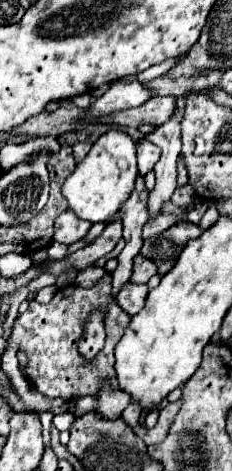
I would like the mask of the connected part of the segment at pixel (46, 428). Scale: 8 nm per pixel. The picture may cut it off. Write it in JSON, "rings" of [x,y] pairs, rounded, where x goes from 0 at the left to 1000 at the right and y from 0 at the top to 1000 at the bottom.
{"rings":[[[216,868],[168,873],[164,881],[181,900],[181,926],[190,947],[216,947],[216,909],[224,904],[224,890],[233,879]]]}

